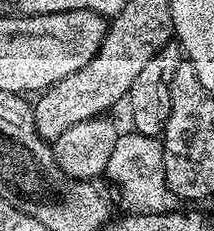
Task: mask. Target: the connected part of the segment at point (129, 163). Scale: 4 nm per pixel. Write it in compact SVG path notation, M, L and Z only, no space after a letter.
M133 130L121 133L117 140L112 155L108 158L108 166L106 167L105 177L115 186L121 205L127 207L126 210L135 215L142 214L162 214L177 211L180 206L178 196L173 194L171 188L167 184L164 175L163 148L161 141L157 137L142 135Z

